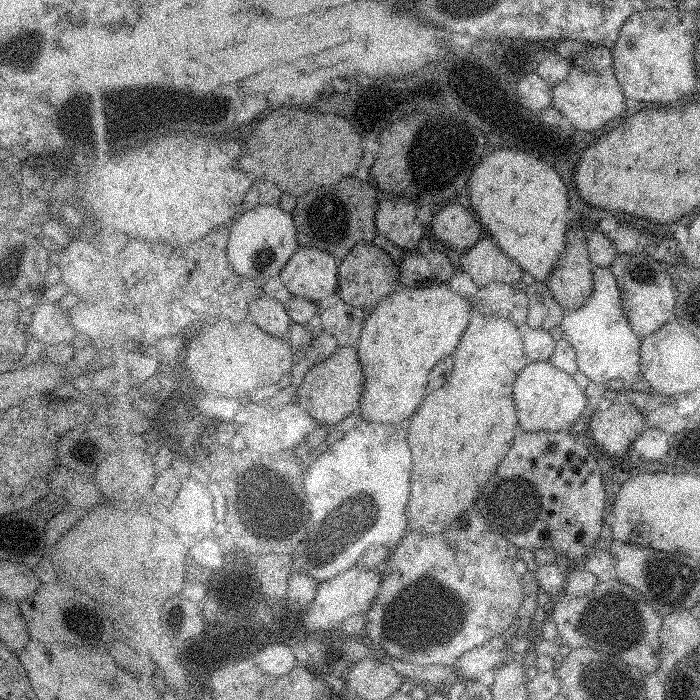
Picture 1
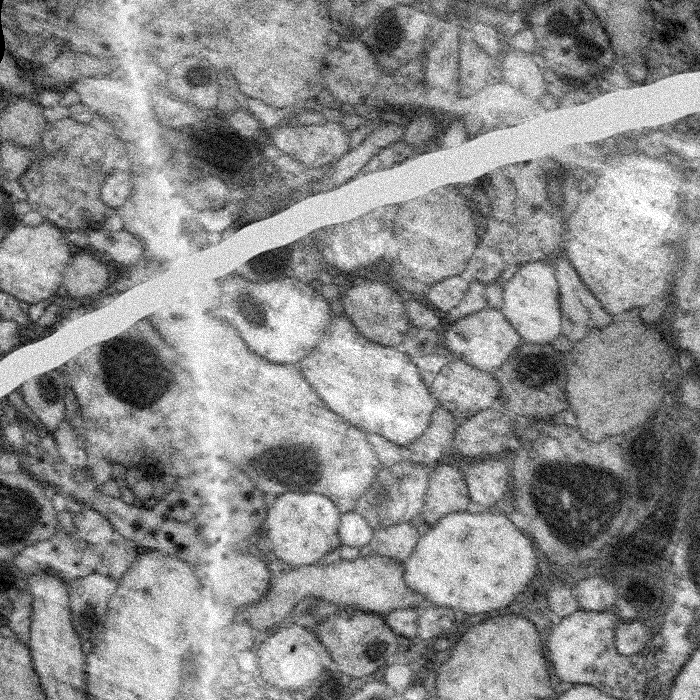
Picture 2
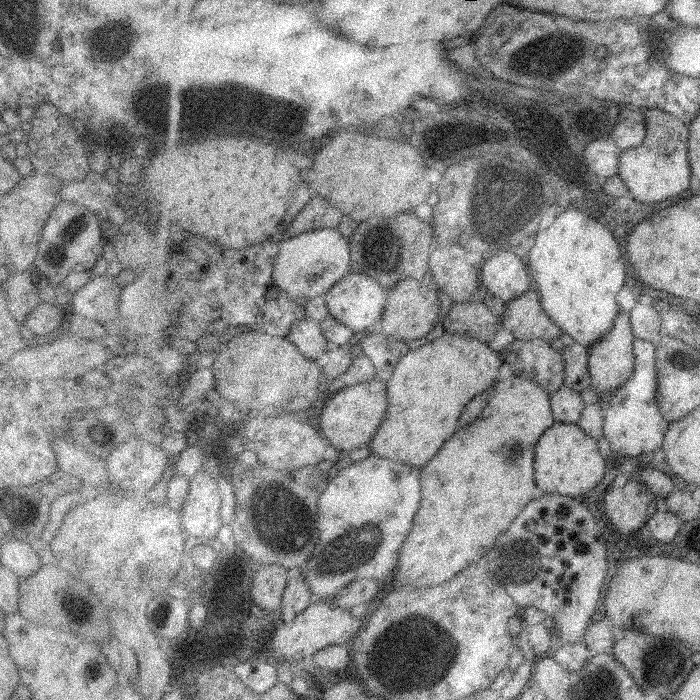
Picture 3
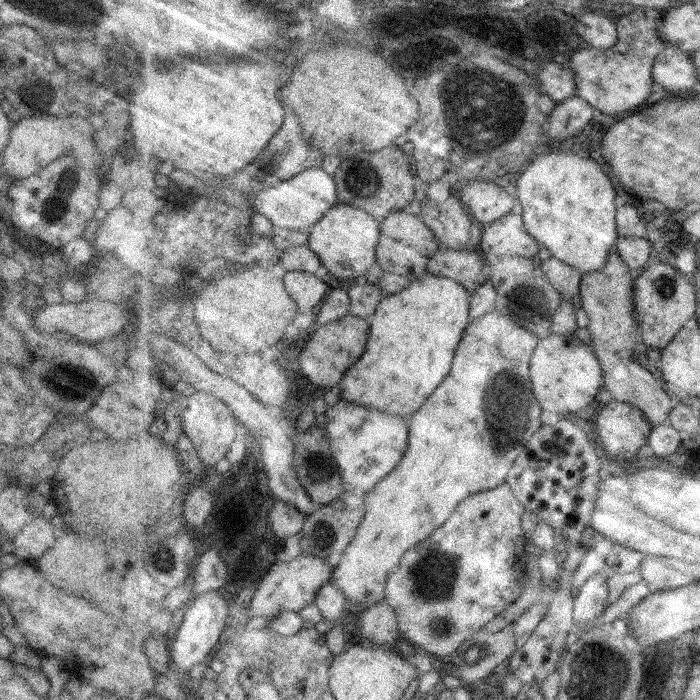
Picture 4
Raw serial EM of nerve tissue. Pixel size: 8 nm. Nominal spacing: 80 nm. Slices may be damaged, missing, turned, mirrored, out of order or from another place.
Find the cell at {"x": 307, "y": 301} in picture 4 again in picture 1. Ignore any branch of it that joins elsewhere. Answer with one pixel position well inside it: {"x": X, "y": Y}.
{"x": 272, "y": 315}

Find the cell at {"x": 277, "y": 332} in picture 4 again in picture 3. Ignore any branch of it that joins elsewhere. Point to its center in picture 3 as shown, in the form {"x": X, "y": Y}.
{"x": 257, "y": 370}

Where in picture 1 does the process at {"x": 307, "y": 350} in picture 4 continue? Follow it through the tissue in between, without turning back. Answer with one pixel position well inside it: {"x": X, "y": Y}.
{"x": 332, "y": 391}

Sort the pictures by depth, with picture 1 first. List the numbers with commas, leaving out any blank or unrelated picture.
1, 3, 2, 4

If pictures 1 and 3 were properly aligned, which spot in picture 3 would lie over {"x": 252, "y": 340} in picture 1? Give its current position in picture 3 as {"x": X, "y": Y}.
{"x": 286, "y": 355}

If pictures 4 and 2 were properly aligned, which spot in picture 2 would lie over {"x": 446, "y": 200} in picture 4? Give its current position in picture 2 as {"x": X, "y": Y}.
{"x": 497, "y": 440}

